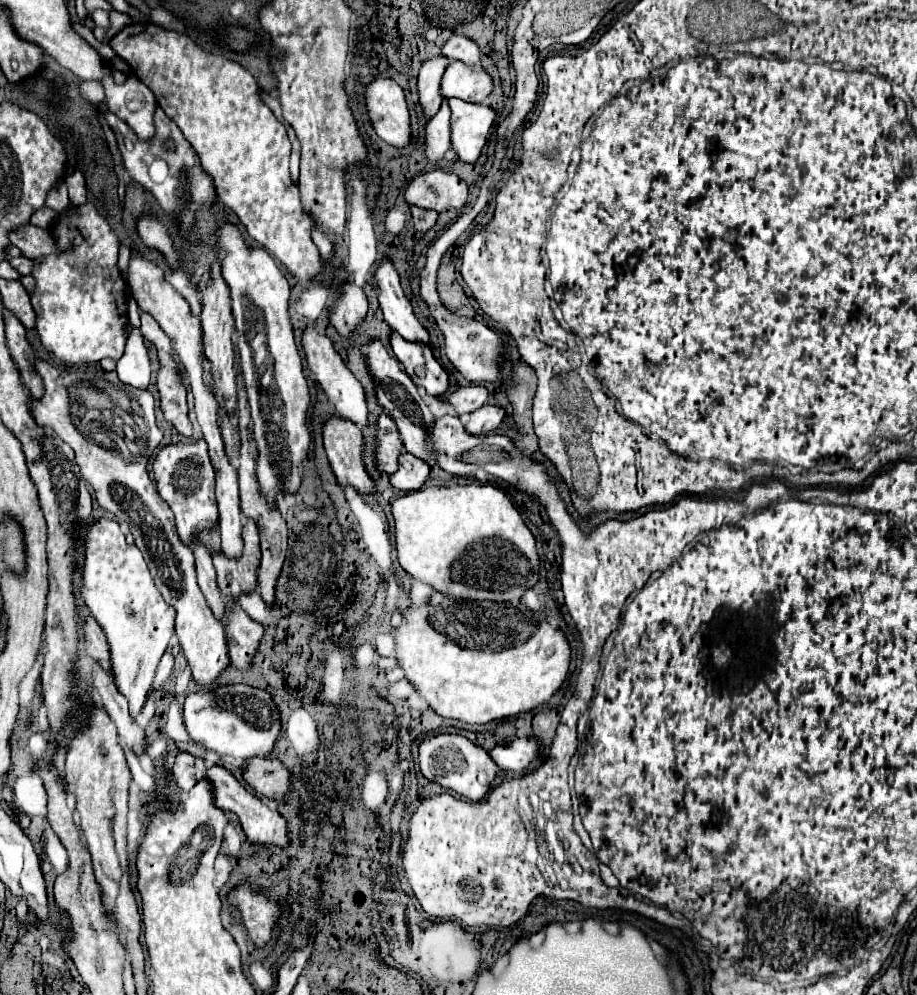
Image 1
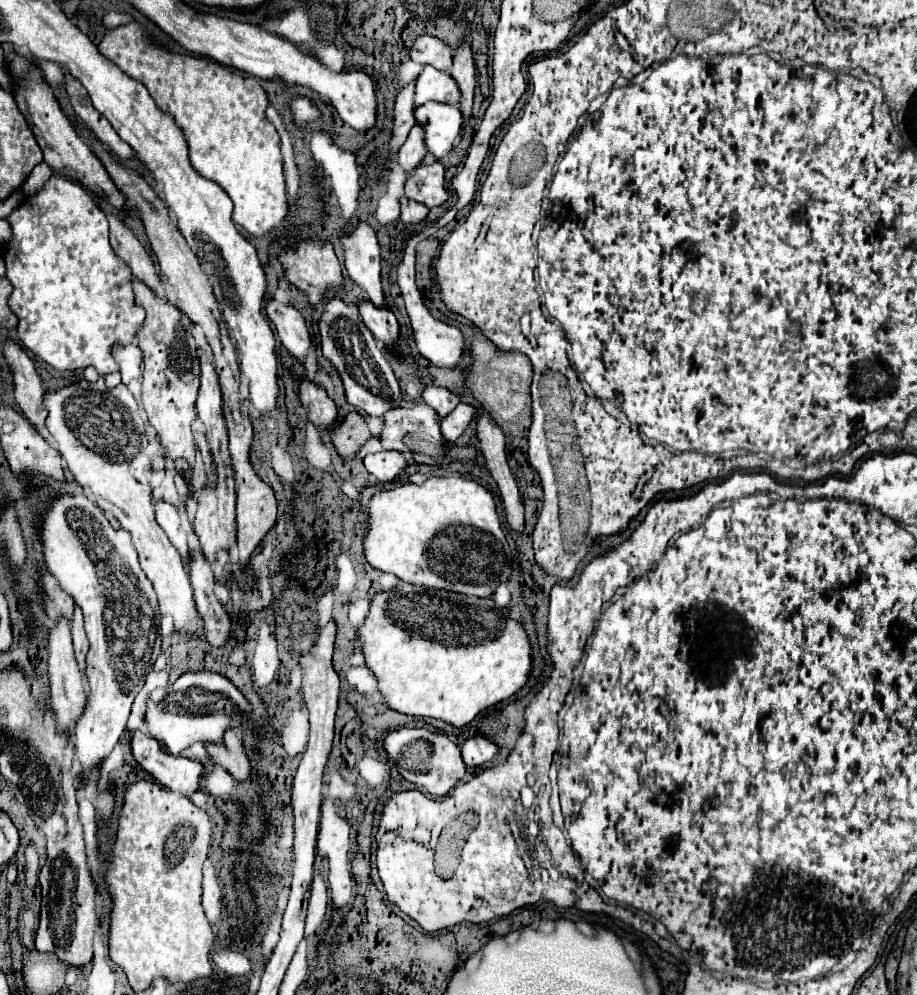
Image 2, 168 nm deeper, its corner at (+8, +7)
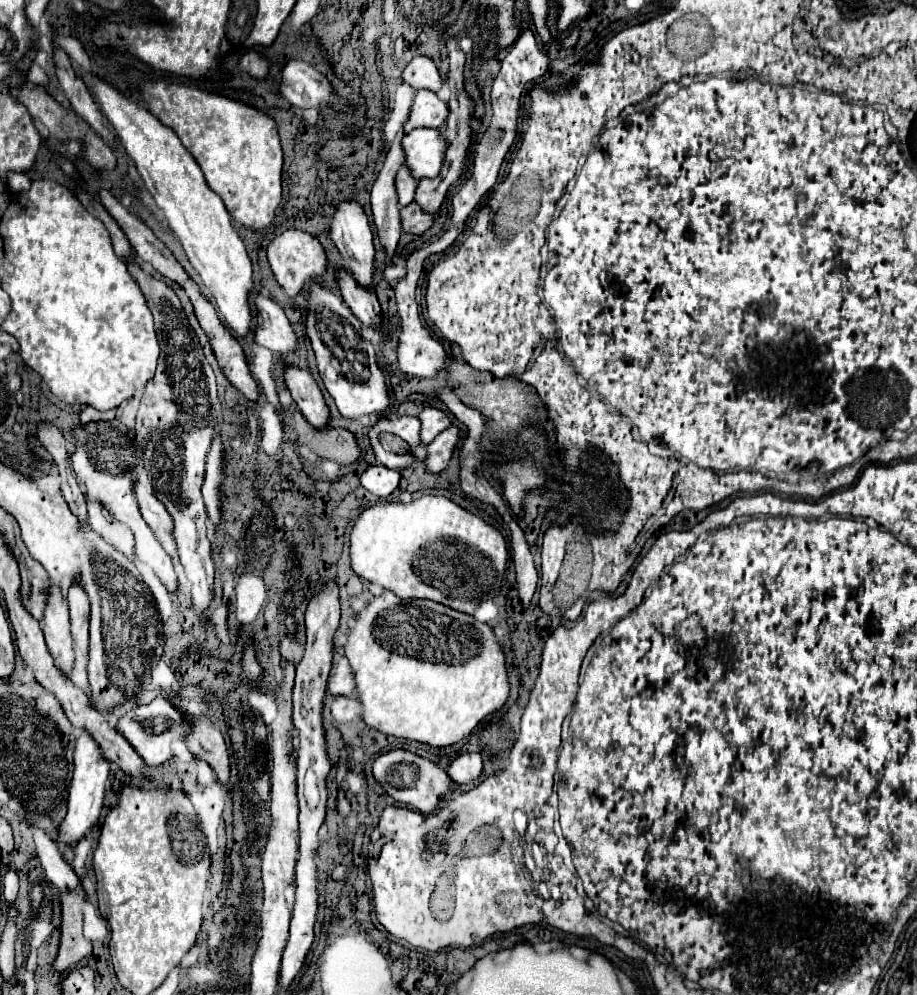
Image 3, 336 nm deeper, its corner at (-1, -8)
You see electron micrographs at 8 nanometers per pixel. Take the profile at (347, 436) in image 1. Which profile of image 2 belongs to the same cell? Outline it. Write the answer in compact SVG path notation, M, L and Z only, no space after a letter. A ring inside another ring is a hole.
M304 378L300 384L300 402L308 414L308 420L316 428L330 428L336 422L338 416L336 404L332 402L324 388L316 386L308 378Z

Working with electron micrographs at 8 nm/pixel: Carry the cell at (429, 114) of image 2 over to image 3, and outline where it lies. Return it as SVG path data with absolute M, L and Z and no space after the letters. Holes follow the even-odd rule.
M415 129L403 137L405 167L413 179L437 177L443 165L447 141L437 129Z

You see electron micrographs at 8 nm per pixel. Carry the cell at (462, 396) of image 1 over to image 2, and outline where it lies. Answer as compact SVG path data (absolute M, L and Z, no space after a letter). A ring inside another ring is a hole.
M428 386L422 392L422 398L428 406L432 406L438 412L440 418L448 416L460 404L460 396L444 386Z

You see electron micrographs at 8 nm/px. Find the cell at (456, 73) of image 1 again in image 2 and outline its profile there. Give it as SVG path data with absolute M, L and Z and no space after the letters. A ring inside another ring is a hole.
M424 66L416 82L414 104L422 106L424 102L430 102L430 100L456 106L460 102L460 88L456 80L450 76L450 72L442 72L438 68Z

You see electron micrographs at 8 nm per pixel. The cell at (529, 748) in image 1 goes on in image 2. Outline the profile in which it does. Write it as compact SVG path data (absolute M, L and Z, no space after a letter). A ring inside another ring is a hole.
M484 736L470 738L462 744L462 758L464 758L466 766L470 766L470 768L482 766L484 762L494 760L498 756L498 752L500 752L500 746Z

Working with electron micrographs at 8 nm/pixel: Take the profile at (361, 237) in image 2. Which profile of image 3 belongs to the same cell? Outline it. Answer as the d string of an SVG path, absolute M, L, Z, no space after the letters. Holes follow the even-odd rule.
M355 199L339 201L335 205L335 213L329 223L329 237L333 239L335 247L343 255L345 265L349 271L359 279L363 287L373 287L373 257L375 257L375 247L373 247L373 233L367 221L367 215L363 213L363 207Z

